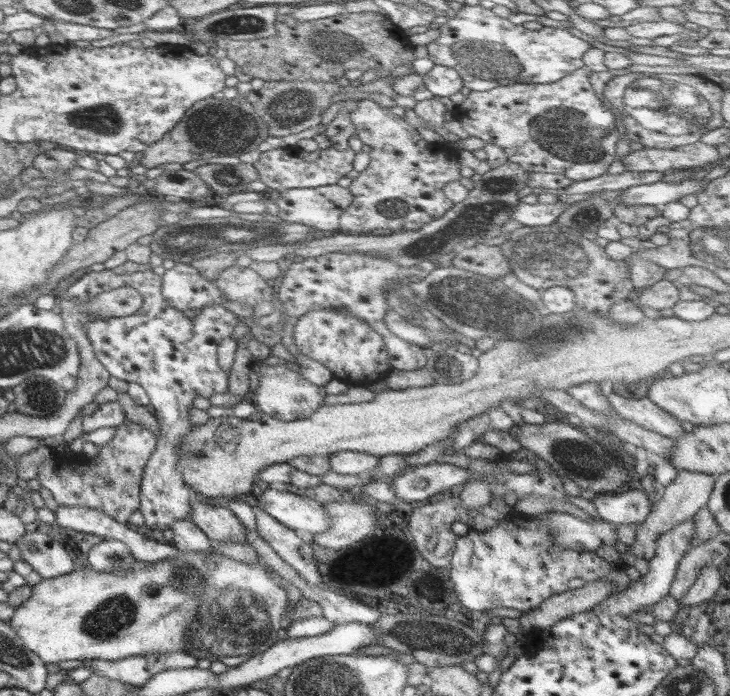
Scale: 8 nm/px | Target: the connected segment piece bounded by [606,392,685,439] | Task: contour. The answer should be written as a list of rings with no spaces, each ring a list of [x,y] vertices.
[[[611,392],[607,395],[606,400],[611,410],[621,418],[625,418],[645,430],[669,439],[685,433],[680,426],[680,420],[667,414],[665,410],[653,404],[653,401],[644,395],[641,398],[623,398],[623,396],[617,396],[615,392]]]

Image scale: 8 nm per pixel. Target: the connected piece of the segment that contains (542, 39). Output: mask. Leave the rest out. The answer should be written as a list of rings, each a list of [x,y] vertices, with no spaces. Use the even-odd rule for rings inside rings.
[[[483,4],[463,6],[449,18],[434,42],[427,43],[427,57],[435,65],[445,66],[459,74],[462,86],[484,92],[502,85],[529,82],[550,84],[582,68],[581,57],[590,45],[561,28],[525,30],[481,8]],[[481,34],[481,44],[475,44]],[[467,46],[475,48],[467,48]],[[481,46],[481,48],[477,48]]]

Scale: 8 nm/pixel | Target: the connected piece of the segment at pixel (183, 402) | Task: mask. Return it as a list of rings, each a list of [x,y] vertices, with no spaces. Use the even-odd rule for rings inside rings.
[[[111,269],[85,273],[73,284],[66,286],[65,298],[85,304],[91,296],[97,296],[121,286],[129,286],[141,295],[142,303],[139,309],[129,316],[109,317],[107,320],[93,319],[85,325],[85,336],[89,338],[93,346],[93,354],[105,371],[113,378],[141,386],[148,396],[149,403],[153,406],[153,416],[159,425],[159,434],[156,437],[154,450],[151,456],[148,456],[147,464],[143,468],[138,509],[144,520],[143,527],[163,531],[169,528],[171,522],[189,519],[189,514],[191,514],[193,492],[183,482],[181,472],[177,470],[177,457],[179,457],[177,445],[181,437],[195,425],[189,419],[189,408],[192,406],[193,398],[195,396],[209,398],[211,395],[227,392],[228,376],[217,364],[217,345],[221,339],[231,335],[233,327],[239,323],[239,320],[235,314],[221,308],[221,305],[213,306],[213,308],[203,307],[203,314],[197,312],[192,319],[185,317],[181,311],[165,303],[165,299],[161,296],[161,276],[153,273],[151,269],[120,274],[114,274]]]

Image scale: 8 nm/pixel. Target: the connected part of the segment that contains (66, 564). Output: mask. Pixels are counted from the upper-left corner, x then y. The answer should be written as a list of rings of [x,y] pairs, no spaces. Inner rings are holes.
[[[26,532],[13,544],[21,553],[20,558],[42,579],[70,574],[74,570],[69,554],[45,533]]]

